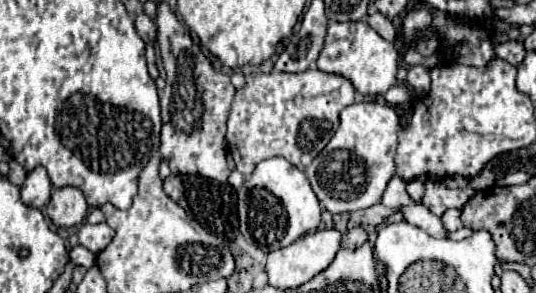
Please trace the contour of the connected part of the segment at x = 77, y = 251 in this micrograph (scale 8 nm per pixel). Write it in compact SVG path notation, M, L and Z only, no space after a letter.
M82 245L72 247L72 249L68 251L68 257L70 257L76 265L84 265L84 267L92 267L94 261L96 261L94 253L90 253L90 251L88 251L86 247L82 247Z

